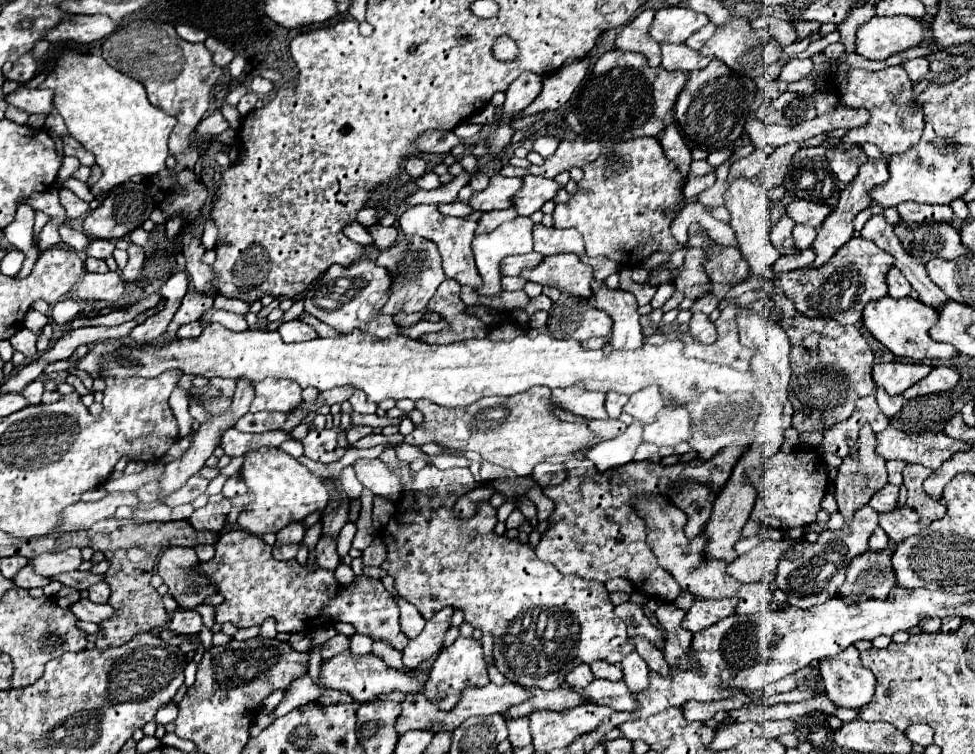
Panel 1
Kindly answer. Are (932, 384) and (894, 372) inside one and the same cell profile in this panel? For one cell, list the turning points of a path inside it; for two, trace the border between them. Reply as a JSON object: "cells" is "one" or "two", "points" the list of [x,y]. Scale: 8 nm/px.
{"cells":"two","points":[[902,394],[906,389],[913,387],[914,383],[917,383],[920,379],[925,379],[932,372],[933,368]]}

